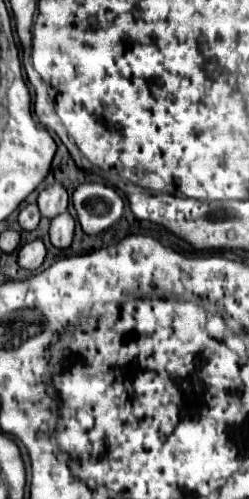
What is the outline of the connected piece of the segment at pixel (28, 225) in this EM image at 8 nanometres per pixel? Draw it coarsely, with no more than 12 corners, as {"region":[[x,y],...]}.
{"region":[[37,204],[19,212],[19,226],[31,232],[39,224]]}

